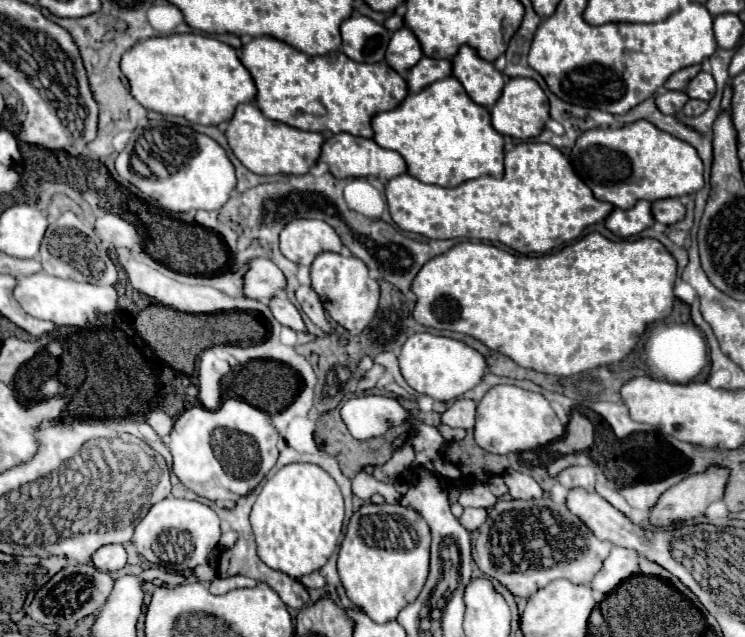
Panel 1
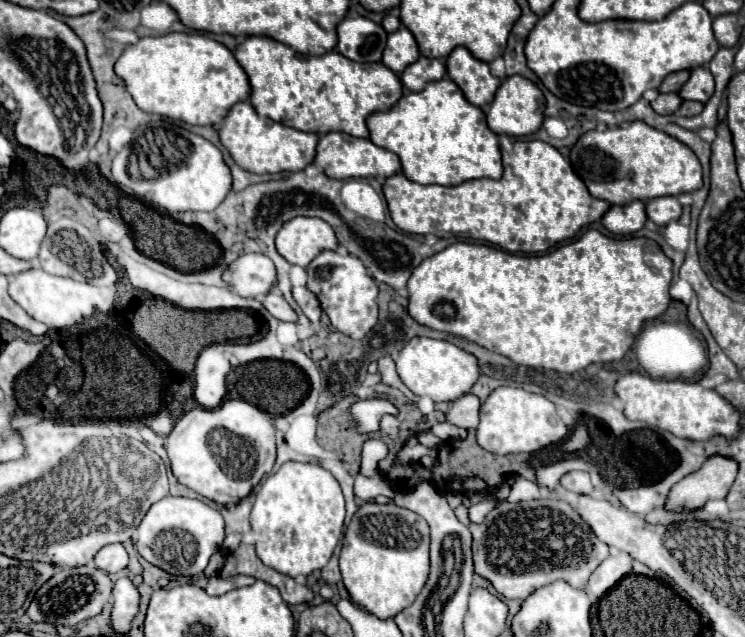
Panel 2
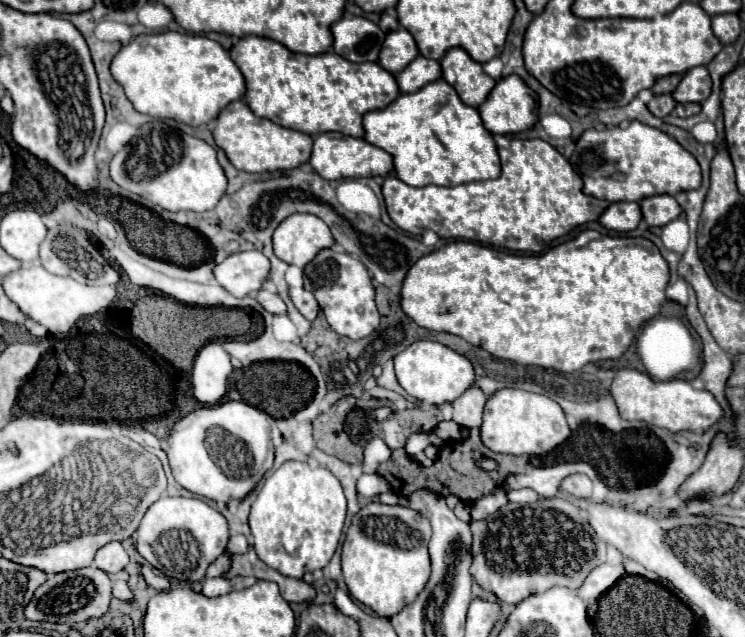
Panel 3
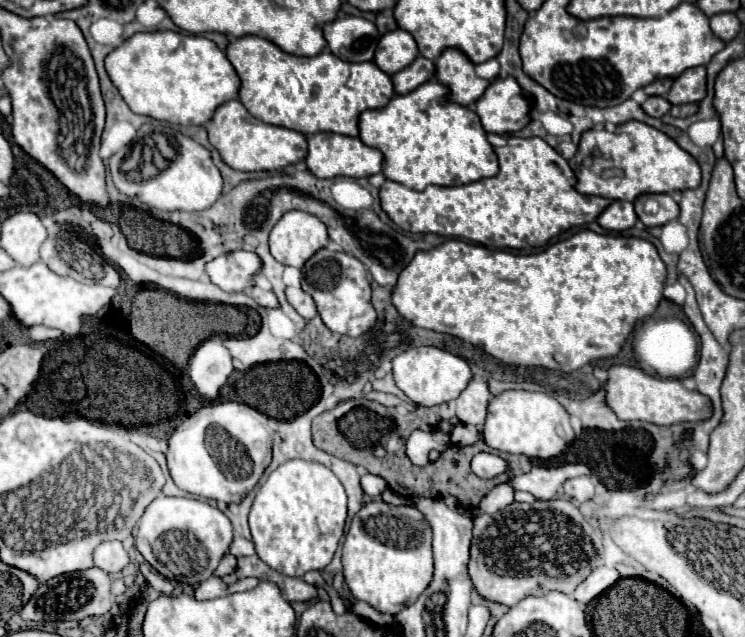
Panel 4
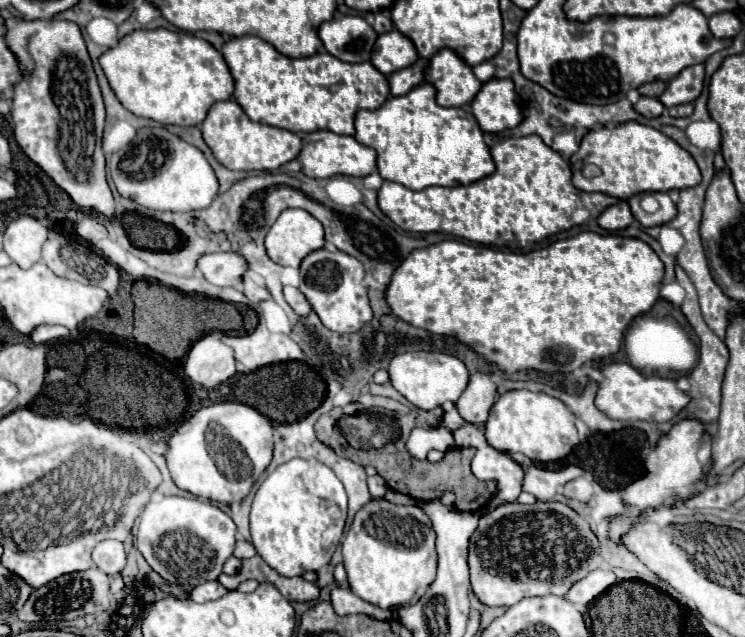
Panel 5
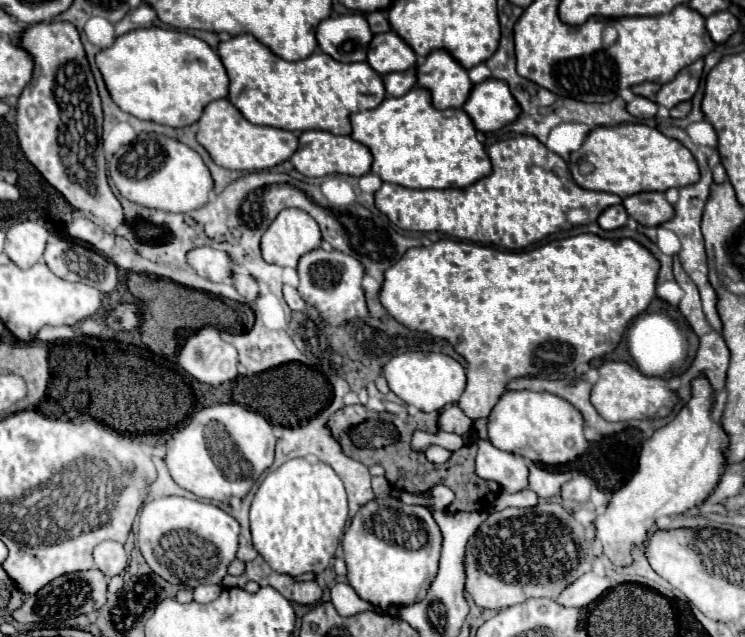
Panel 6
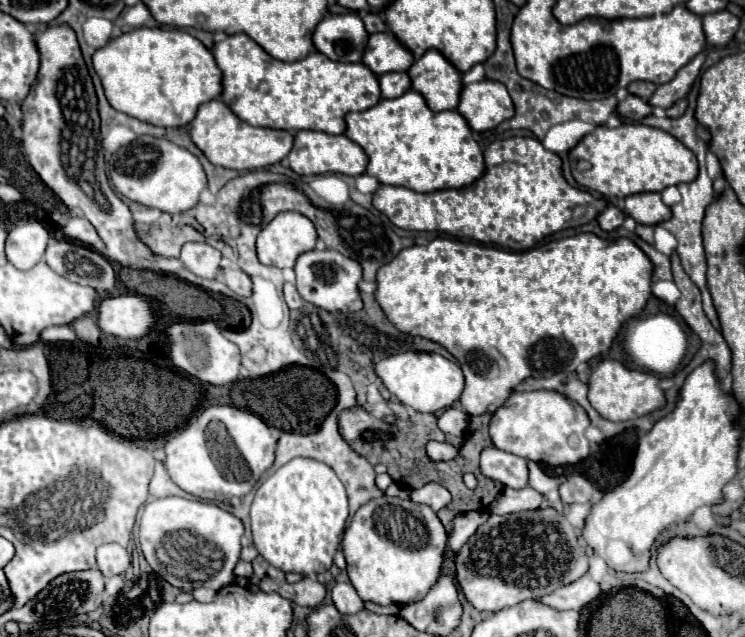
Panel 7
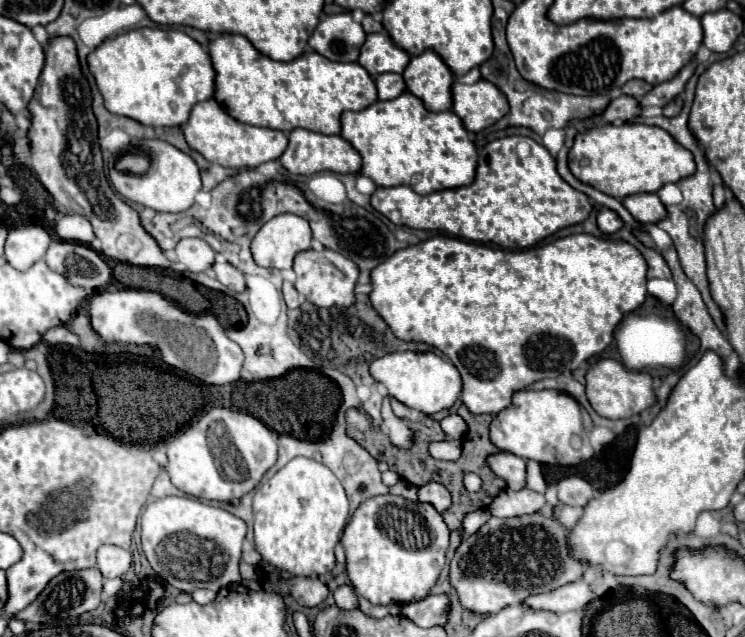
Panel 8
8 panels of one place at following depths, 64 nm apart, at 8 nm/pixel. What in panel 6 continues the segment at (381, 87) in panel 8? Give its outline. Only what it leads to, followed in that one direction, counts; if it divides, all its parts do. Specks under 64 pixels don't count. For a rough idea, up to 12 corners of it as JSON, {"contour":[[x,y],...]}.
{"contour":[[416,68],[384,76],[388,96],[416,86]]}

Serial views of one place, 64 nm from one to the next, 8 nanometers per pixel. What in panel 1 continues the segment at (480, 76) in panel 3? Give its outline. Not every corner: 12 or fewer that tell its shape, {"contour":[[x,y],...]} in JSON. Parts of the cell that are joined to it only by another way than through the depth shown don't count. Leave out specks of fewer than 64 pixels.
{"contour":[[462,46],[454,76],[480,106],[502,96],[504,76],[492,62]]}

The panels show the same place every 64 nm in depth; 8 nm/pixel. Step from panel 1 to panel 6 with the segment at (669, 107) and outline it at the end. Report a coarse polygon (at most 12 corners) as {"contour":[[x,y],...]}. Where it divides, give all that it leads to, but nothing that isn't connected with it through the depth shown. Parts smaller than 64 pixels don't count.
{"contour":[[636,96],[628,112],[640,120],[654,118],[658,104]]}

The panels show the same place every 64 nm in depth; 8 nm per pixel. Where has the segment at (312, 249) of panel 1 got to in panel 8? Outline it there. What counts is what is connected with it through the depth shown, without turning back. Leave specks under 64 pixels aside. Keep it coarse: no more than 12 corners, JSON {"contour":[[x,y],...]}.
{"contour":[[278,214],[252,240],[258,266],[292,268],[310,224]]}

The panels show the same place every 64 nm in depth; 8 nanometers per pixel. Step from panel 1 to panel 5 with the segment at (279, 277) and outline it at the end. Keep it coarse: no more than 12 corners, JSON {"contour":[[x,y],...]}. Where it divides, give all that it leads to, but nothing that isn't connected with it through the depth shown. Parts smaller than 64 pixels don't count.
{"contour":[[238,252],[206,254],[210,284],[238,288],[248,262]]}

